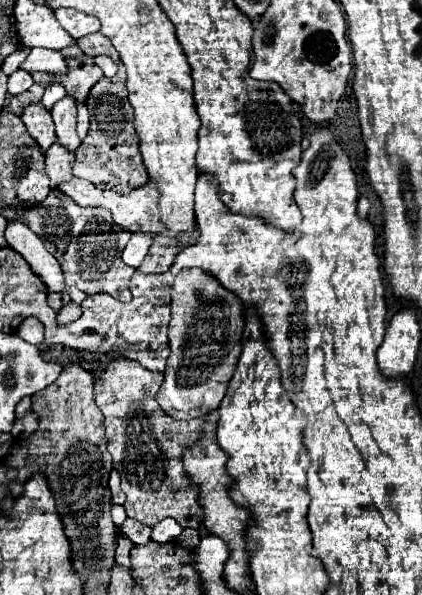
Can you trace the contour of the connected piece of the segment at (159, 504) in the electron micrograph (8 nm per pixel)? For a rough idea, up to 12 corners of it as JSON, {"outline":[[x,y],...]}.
{"outline":[[133,360],[95,378],[129,518],[199,528],[183,454],[205,418],[155,400],[161,372]]}

